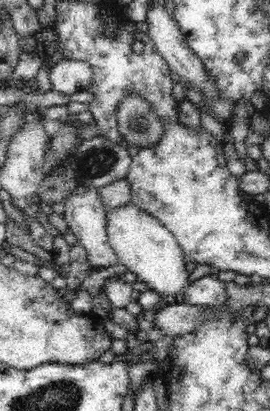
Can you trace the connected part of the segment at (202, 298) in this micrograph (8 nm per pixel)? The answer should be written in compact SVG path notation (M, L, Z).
M204 276L194 280L184 292L184 303L194 306L222 306L228 302L228 294L225 282L214 278L214 276Z

